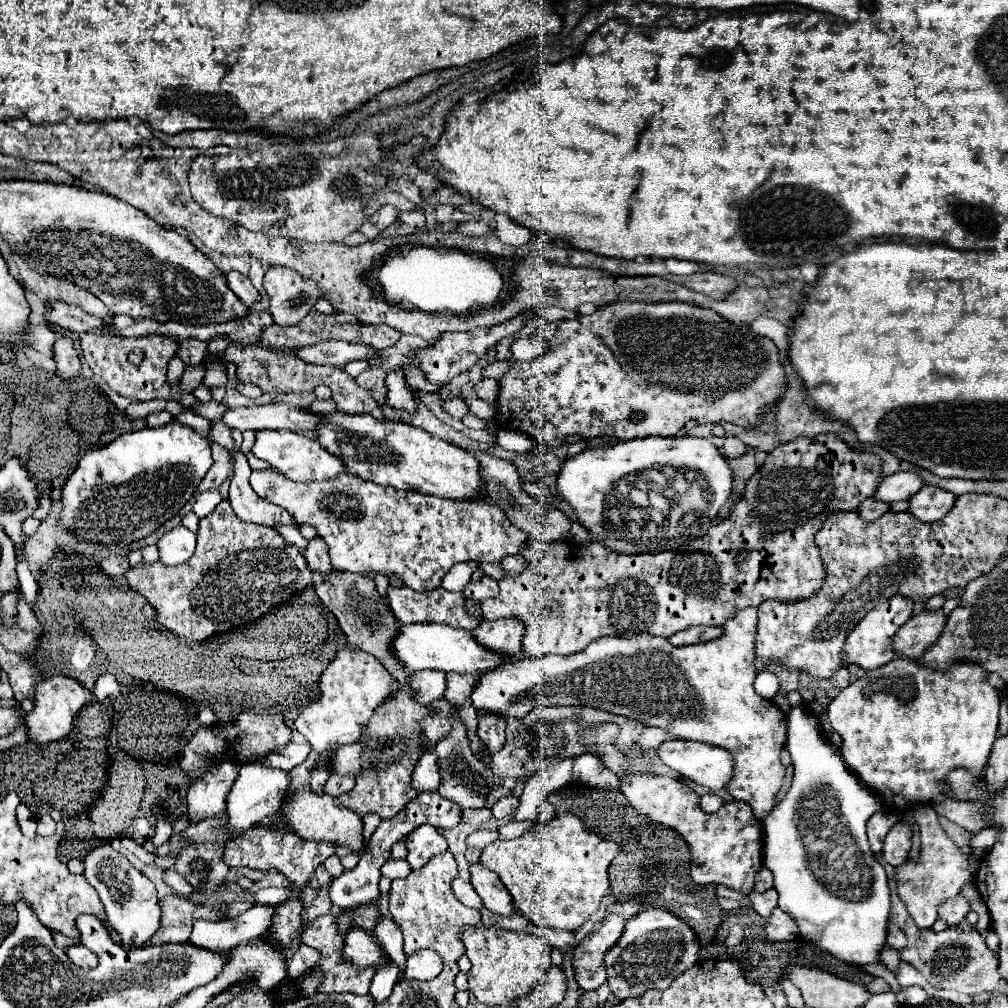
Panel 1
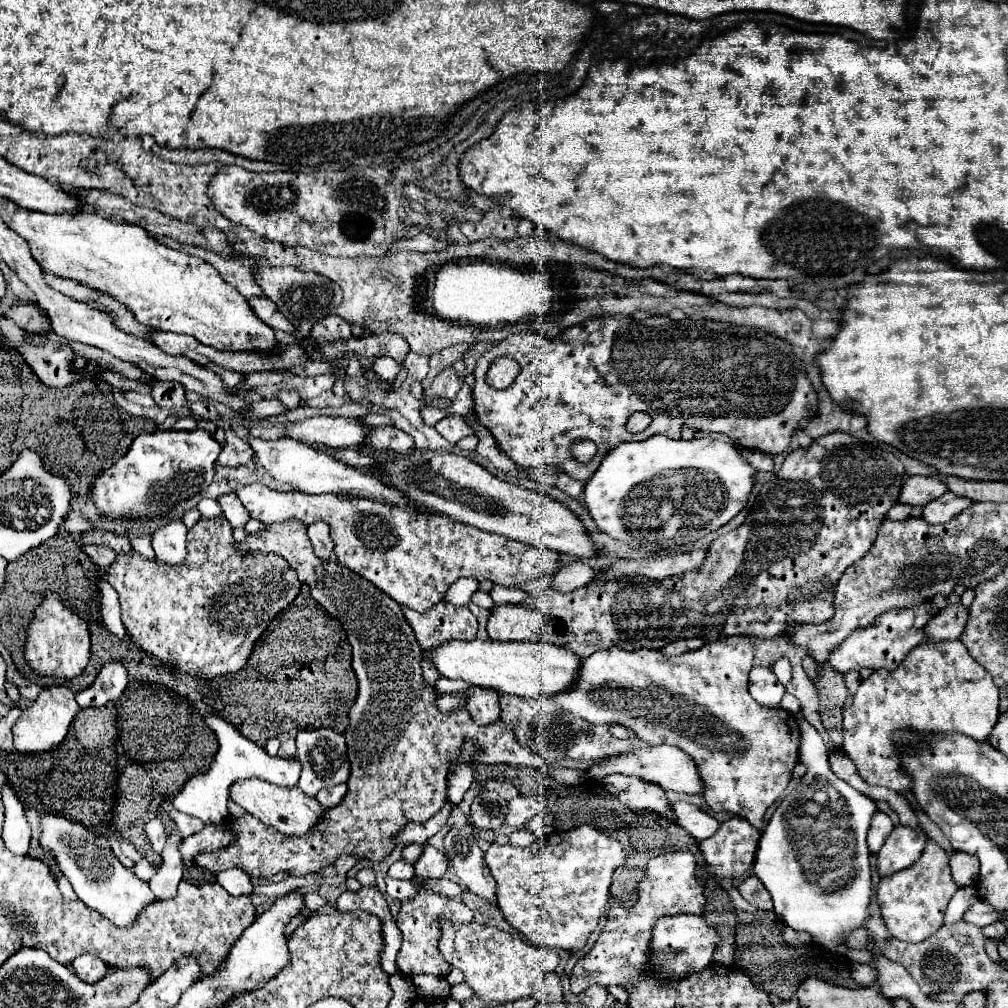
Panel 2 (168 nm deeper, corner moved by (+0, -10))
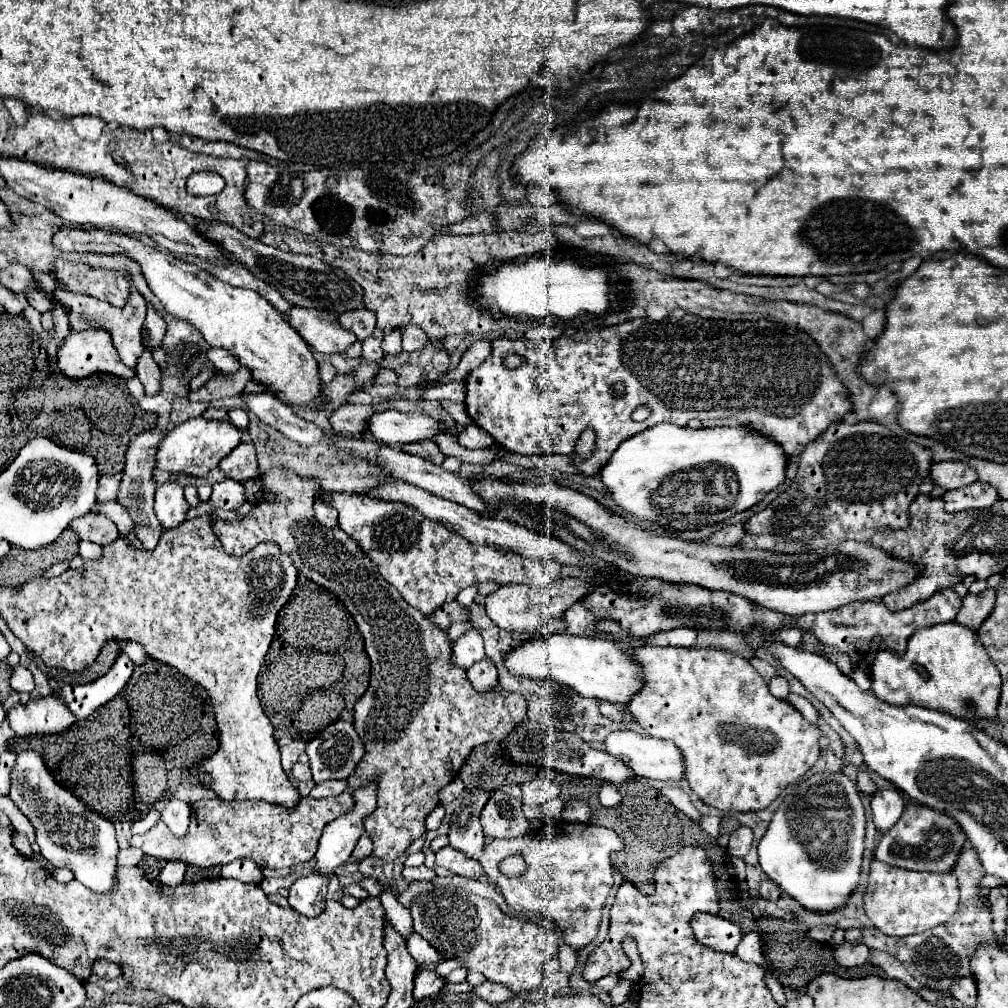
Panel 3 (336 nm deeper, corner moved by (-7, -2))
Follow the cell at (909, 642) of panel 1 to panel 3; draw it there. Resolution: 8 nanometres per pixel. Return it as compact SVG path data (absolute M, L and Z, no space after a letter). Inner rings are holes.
M992 588L980 592L980 594L968 594L968 596L964 596L960 612L958 612L958 616L956 616L954 622L962 624L966 628L978 630L978 626L984 622L984 618L988 618L988 614L992 612L994 600L996 600L996 594L994 594Z

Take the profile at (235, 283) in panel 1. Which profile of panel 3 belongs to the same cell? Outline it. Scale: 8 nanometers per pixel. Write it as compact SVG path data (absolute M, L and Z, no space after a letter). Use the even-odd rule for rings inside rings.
M292 306L284 316L288 318L290 326L300 332L300 336L318 352L340 354L356 342L356 334L340 328L336 316L326 310L308 310Z

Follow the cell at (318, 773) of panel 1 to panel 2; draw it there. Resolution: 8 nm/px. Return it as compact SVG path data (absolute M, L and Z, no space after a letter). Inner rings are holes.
M331 728L299 730L297 732L297 758L303 766L297 786L307 796L315 796L321 788L343 784L349 778L349 758L347 758L347 748L345 748L345 736L337 734Z

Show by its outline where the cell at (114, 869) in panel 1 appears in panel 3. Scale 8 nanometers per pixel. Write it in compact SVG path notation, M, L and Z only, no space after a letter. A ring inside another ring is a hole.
M20 752L16 766L12 770L12 790L10 798L18 804L18 808L30 818L30 822L36 828L36 842L40 846L40 854L54 864L54 868L68 868L74 872L74 878L82 882L86 888L90 888L96 894L108 894L114 892L118 886L118 842L114 836L114 826L108 818L92 812L86 808L76 796L62 788L52 774L48 772L42 756L38 752Z

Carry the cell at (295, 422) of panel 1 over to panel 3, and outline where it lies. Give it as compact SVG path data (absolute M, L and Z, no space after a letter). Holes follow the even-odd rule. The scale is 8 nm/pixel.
M384 410L374 412L368 418L368 434L384 444L398 446L416 440L430 440L440 426L436 420L428 418L426 414L402 414L398 410Z

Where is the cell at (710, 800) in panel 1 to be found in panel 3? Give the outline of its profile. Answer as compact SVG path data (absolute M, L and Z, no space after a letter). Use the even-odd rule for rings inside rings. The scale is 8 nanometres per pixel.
M668 786L668 788L662 788L660 790L664 796L668 796L668 800L678 808L678 810L682 810L690 820L700 820L702 818L702 812L692 804L692 800L690 800L690 796L682 790L682 788L678 788L678 786Z

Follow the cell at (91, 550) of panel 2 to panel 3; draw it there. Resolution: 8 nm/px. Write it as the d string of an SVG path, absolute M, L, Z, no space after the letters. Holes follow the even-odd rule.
M88 512L80 518L76 518L70 528L82 538L82 540L90 540L94 544L100 544L100 546L106 546L110 544L116 536L118 536L118 528L112 520L108 520L106 516L102 514L94 514L94 512Z

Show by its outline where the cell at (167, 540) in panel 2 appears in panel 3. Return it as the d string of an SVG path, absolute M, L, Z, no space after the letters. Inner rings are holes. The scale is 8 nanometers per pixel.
M164 484L156 490L156 516L164 530L172 530L186 520L188 502L178 484Z

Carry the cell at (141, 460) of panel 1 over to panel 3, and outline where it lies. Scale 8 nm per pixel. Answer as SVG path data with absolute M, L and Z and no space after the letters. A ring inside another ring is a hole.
M190 418L184 424L170 428L158 450L156 450L156 466L160 470L168 470L172 474L186 474L186 476L206 476L212 468L220 464L220 460L232 452L240 444L240 432L230 422L220 420L206 420L206 418Z

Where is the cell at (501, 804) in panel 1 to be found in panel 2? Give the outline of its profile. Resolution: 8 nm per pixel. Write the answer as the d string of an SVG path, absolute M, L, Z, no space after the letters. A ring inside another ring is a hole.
M519 794L509 802L509 812L507 812L505 822L513 828L523 828L545 806L547 806L545 796L537 796L537 794L523 796L523 794Z

